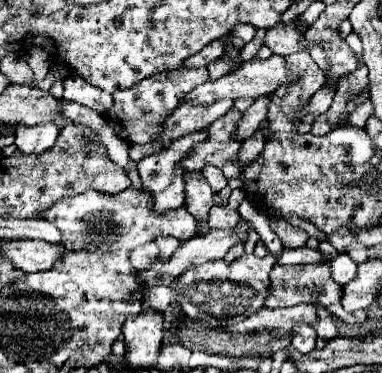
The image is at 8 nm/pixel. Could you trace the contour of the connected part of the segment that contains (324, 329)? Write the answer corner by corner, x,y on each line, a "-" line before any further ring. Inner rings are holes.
315,303
315,305
317,305
317,321
315,321
313,327
315,327
317,335
319,335
319,337
325,337
325,339
337,337
337,329
335,329
335,323
333,323
329,311
323,309
319,303

